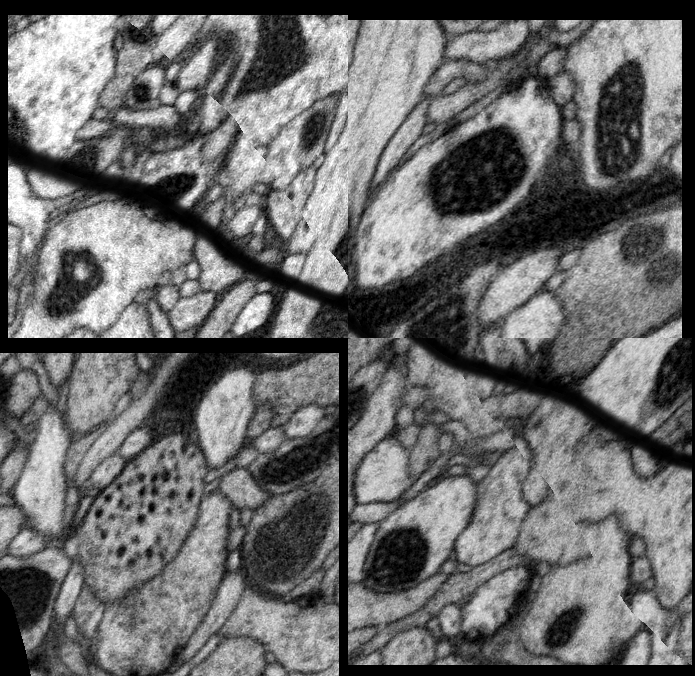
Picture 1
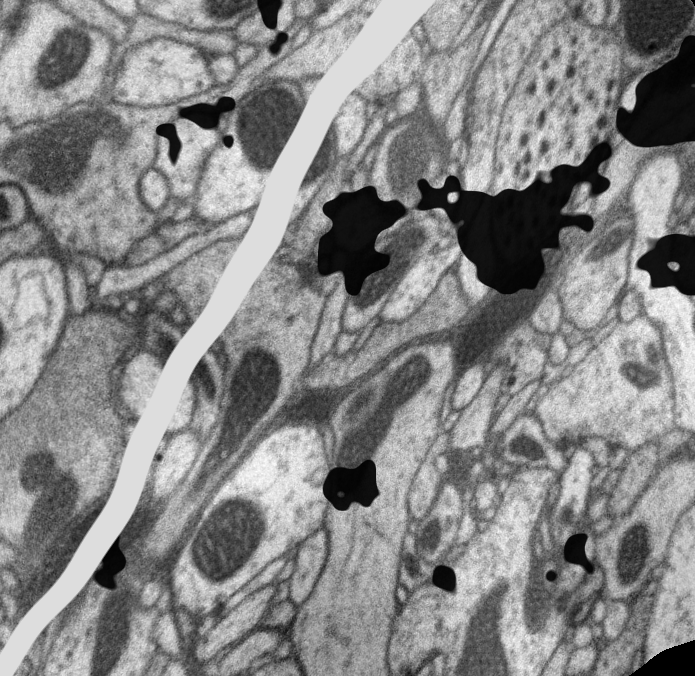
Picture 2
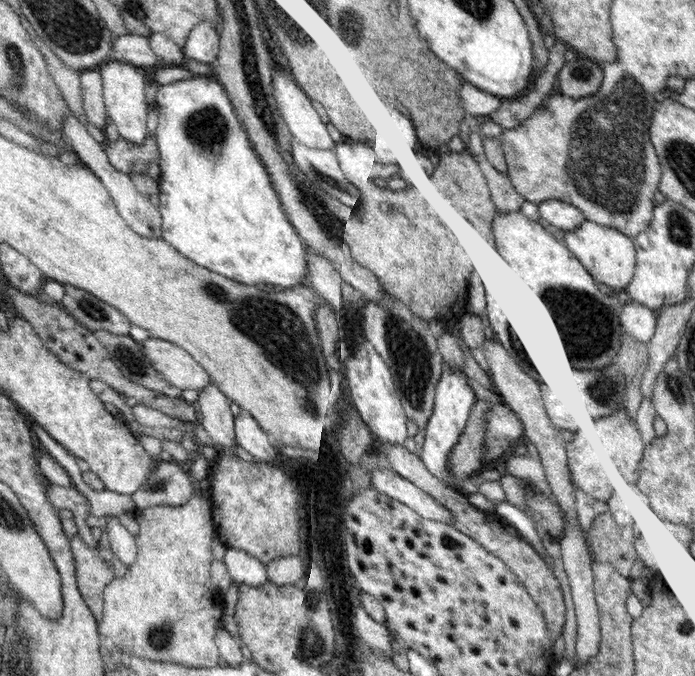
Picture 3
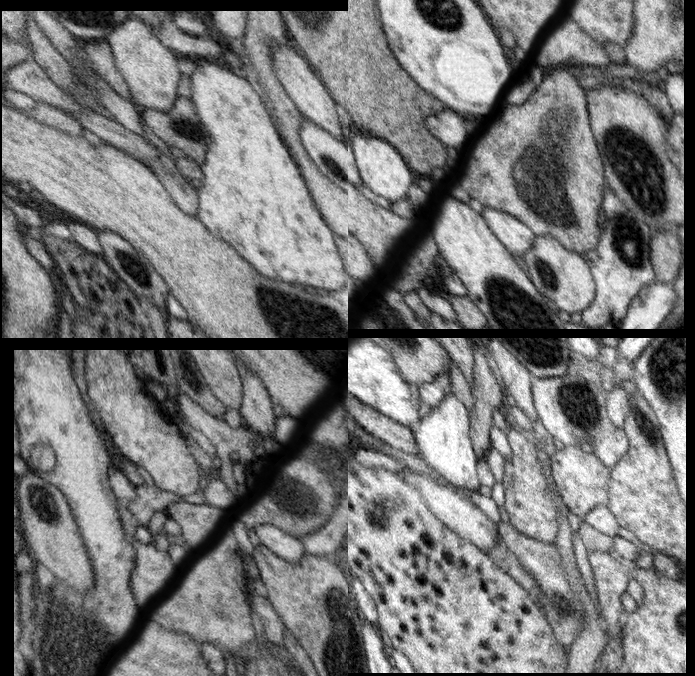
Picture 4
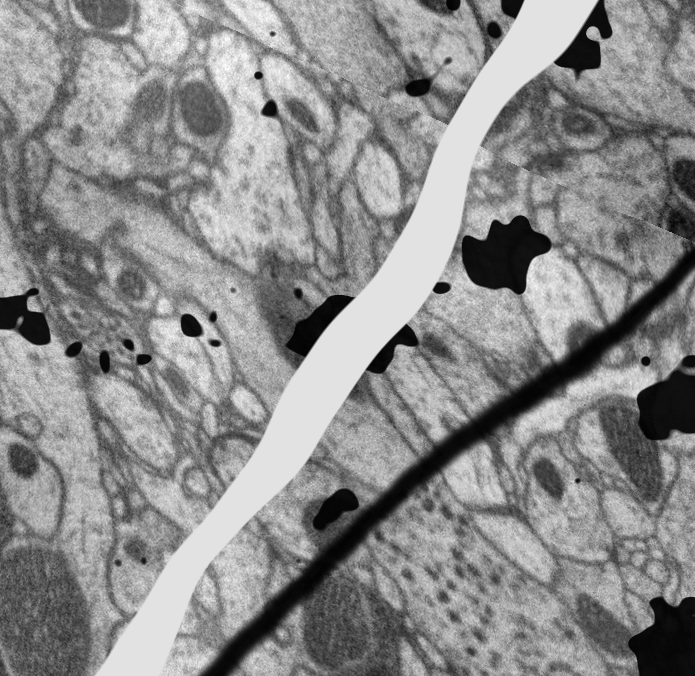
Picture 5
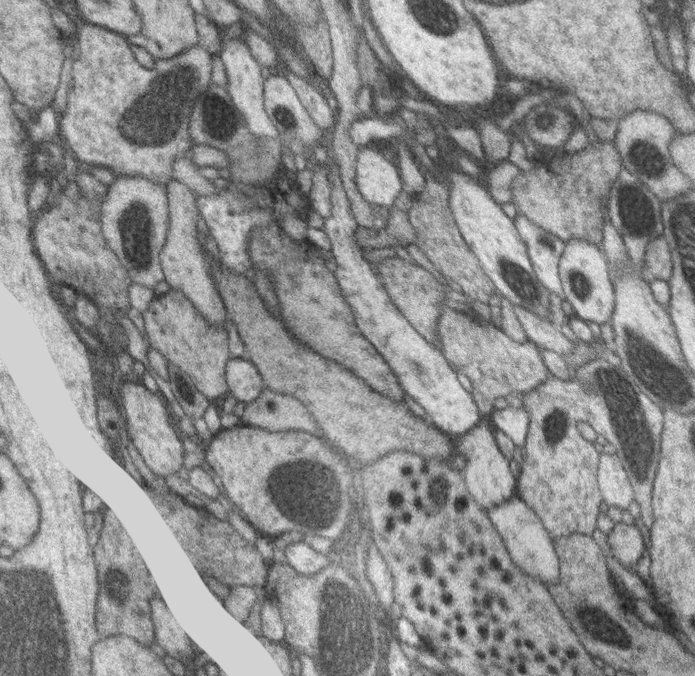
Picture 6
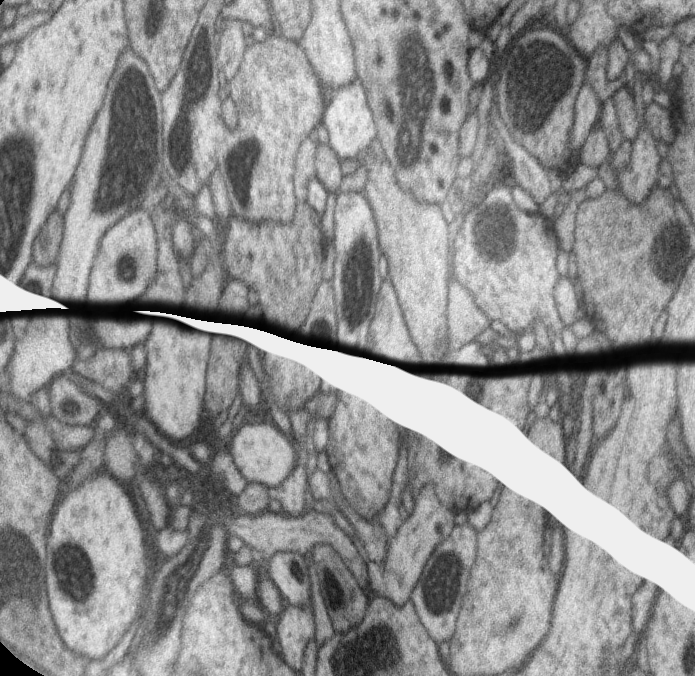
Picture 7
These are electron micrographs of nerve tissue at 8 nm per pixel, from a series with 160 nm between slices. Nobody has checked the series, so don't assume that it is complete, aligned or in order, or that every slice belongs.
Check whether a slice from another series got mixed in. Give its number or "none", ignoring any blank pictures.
none

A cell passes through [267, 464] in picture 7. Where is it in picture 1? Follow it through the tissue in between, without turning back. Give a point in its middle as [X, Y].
[526, 336]

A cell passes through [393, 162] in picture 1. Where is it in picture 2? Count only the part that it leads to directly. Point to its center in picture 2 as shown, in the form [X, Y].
[310, 558]

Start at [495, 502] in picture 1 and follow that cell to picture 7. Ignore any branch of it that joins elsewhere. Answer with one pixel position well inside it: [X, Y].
[126, 259]

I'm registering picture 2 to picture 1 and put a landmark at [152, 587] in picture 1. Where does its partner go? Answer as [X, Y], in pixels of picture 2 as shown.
[533, 68]

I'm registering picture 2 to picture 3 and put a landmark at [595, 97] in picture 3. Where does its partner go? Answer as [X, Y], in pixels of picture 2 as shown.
[23, 189]

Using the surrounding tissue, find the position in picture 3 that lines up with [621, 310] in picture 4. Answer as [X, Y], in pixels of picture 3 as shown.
[668, 281]

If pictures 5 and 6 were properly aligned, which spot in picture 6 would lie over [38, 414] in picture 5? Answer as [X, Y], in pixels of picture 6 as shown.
[9, 439]

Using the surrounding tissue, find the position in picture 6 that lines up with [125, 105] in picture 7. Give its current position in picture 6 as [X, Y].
[676, 377]

